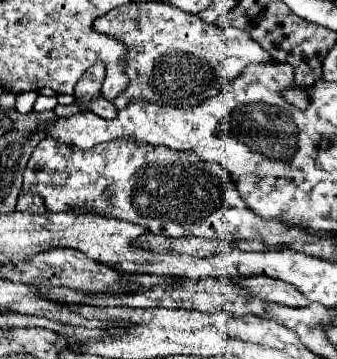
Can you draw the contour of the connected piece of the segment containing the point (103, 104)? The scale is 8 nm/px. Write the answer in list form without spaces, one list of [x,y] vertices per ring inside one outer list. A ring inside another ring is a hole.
[[[102,96],[100,98],[96,98],[96,100],[90,100],[90,102],[80,102],[84,108],[88,108],[90,112],[94,112],[94,114],[98,114],[100,118],[114,118],[116,114],[118,114],[118,110],[114,108],[114,104],[112,102],[108,102],[108,100],[104,100]]]

